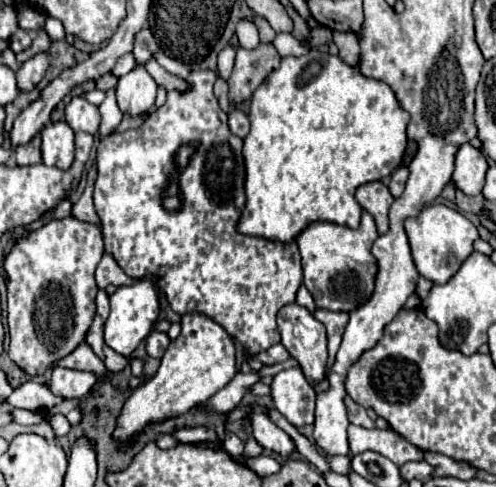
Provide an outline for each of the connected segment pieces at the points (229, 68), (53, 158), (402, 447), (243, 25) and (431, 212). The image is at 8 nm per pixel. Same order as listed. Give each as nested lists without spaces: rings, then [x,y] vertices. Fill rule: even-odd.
[[[226,46],[219,54],[217,59],[217,69],[219,76],[227,80],[233,71],[236,56],[236,48]]]
[[[65,121],[51,122],[41,131],[43,163],[67,171],[75,159],[75,133]]]
[[[351,425],[349,427],[349,447],[353,455],[363,453],[363,451],[381,453],[383,457],[391,459],[395,465],[403,465],[409,461],[423,461],[423,451],[407,443],[395,431],[365,429],[365,427]]]
[[[239,21],[237,37],[239,37],[239,45],[243,49],[253,49],[255,45],[259,45],[259,29],[251,21]]]
[[[427,205],[417,217],[405,221],[405,233],[409,237],[411,255],[417,271],[433,283],[447,283],[473,253],[473,241],[479,237],[475,225],[459,211],[445,205]]]

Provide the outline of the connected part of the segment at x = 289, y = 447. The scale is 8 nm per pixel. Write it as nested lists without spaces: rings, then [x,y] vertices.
[[[253,413],[251,427],[257,443],[263,449],[273,451],[281,457],[289,457],[295,451],[295,441],[283,429],[279,429],[265,413]]]

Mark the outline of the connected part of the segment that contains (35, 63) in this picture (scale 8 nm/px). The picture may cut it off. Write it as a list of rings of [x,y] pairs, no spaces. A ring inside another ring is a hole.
[[[47,51],[43,53],[37,53],[35,57],[27,59],[21,69],[17,71],[17,83],[19,83],[19,89],[21,91],[31,91],[43,77],[45,77],[45,71],[49,69],[51,65],[51,55]]]

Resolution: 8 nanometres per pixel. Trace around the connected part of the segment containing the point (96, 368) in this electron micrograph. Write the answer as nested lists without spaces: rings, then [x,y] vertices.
[[[81,343],[71,355],[67,355],[67,359],[61,359],[59,365],[67,367],[67,369],[91,371],[91,373],[95,373],[97,381],[107,379],[107,369],[103,367],[103,361],[91,351],[91,347],[87,347],[87,343]]]

